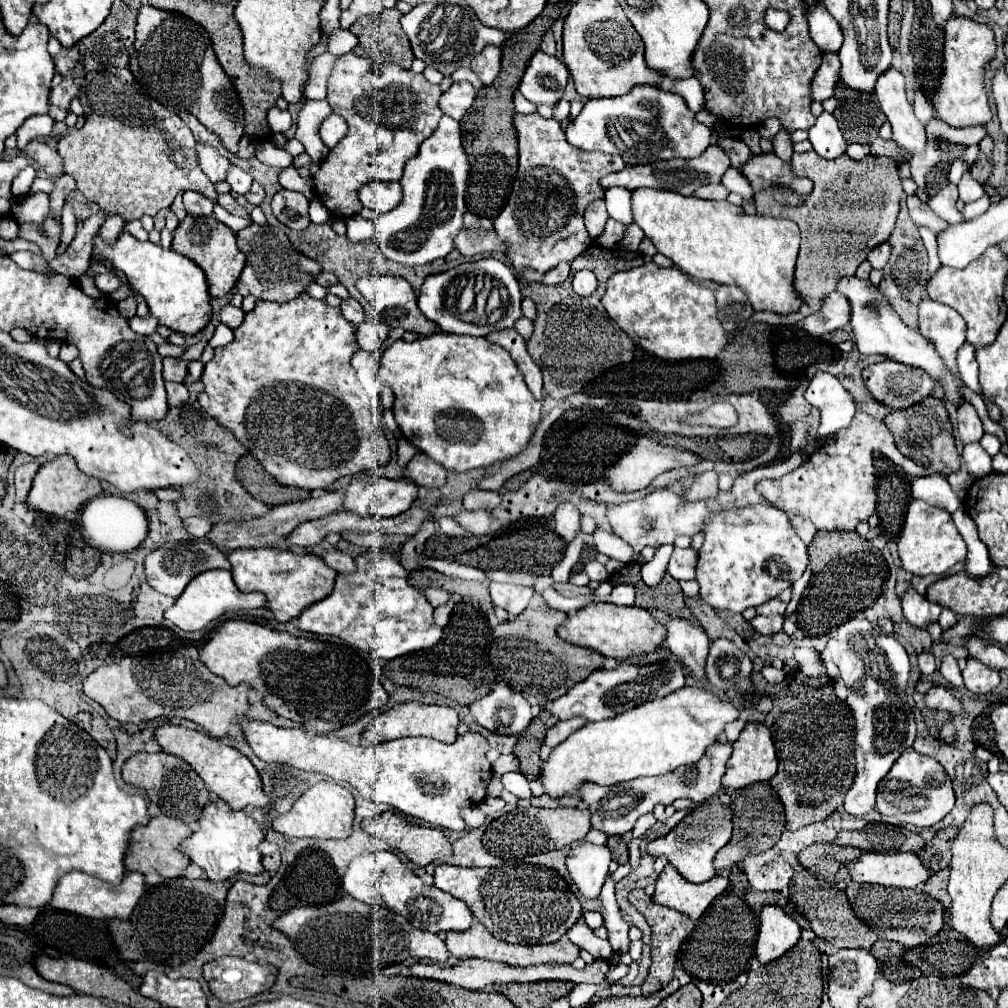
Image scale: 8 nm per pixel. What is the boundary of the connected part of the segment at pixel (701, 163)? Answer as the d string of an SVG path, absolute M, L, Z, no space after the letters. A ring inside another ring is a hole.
M709 145L699 157L695 159L671 159L671 161L657 161L653 165L627 165L623 171L617 171L613 175L607 175L601 179L601 187L609 189L619 185L621 187L621 175L623 175L623 185L631 191L639 187L655 187L655 189L669 189L679 195L691 195L701 185L707 183L719 183L721 175L729 169L729 157L719 145Z

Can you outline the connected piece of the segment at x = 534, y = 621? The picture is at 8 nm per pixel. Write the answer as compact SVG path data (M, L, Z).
M535 595L531 605L517 619L501 623L493 631L489 657L497 677L515 691L521 691L533 707L541 707L547 701L565 695L569 687L587 679L591 671L603 669L603 657L597 651L571 645L557 635L555 629L565 621L565 617L563 611L551 609L541 595Z

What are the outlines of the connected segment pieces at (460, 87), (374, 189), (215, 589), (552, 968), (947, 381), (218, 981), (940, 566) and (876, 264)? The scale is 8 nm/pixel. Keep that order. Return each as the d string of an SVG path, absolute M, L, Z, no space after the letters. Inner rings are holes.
M459 81L459 83L453 83L449 91L441 95L439 107L445 115L459 121L467 113L467 109L473 105L473 99L475 99L475 87L467 81Z
M371 181L359 191L359 199L375 213L387 213L401 201L401 185L387 181Z
M213 569L213 571L205 571L201 575L195 575L189 581L189 585L181 593L181 597L173 603L173 607L169 607L165 611L165 619L175 623L183 631L201 631L209 621L217 619L223 613L231 613L231 611L239 611L239 609L257 609L257 607L265 607L265 605L267 605L267 597L263 593L241 593L231 579L231 571Z
M465 959L461 963L457 963L455 967L441 967L435 963L413 963L409 967L409 973L413 977L421 977L421 979L435 979L435 981L443 981L449 985L457 985L469 991L481 991L487 985L495 985L495 983L533 983L533 981L543 981L543 979L559 979L559 981L571 981L571 983L601 983L605 979L609 971L609 963L597 959L591 965L585 965L585 969L577 971L571 965L529 965L529 967L511 967L505 963L491 963L485 959Z
M845 277L839 281L837 291L841 291L843 295L847 295L849 303L851 303L851 327L853 327L853 337L855 337L855 345L863 355L885 355L893 361L899 363L907 363L909 367L921 367L931 379L935 379L943 391L945 391L945 401L949 401L951 405L955 405L957 409L965 403L969 403L969 399L963 397L961 393L961 379L955 377L945 363L941 363L941 357L937 355L937 349L933 347L933 343L929 343L929 339L925 339L917 329L909 329L901 317L893 311L891 303L881 295L881 291L877 287L873 287L869 281L857 279L857 277Z
M219 957L203 965L203 977L219 1001L235 1003L271 989L277 969L241 957Z
M911 501L907 515L905 515L905 525L899 535L899 557L903 563L903 569L925 577L925 575L943 575L949 569L953 569L957 563L963 563L967 557L967 545L957 531L951 513L941 511L925 501Z
M881 243L877 249L873 249L867 257L867 261L873 265L873 269L883 269L889 261L889 255L891 255L891 247L889 243Z

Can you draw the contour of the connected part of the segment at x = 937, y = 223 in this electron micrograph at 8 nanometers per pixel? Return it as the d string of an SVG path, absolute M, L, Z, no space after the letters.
M909 197L907 199L907 207L909 207L909 213L911 213L911 219L917 227L927 227L931 229L935 235L939 235L941 231L945 231L949 227L947 221L939 219L929 207L927 203L923 203L919 197Z

